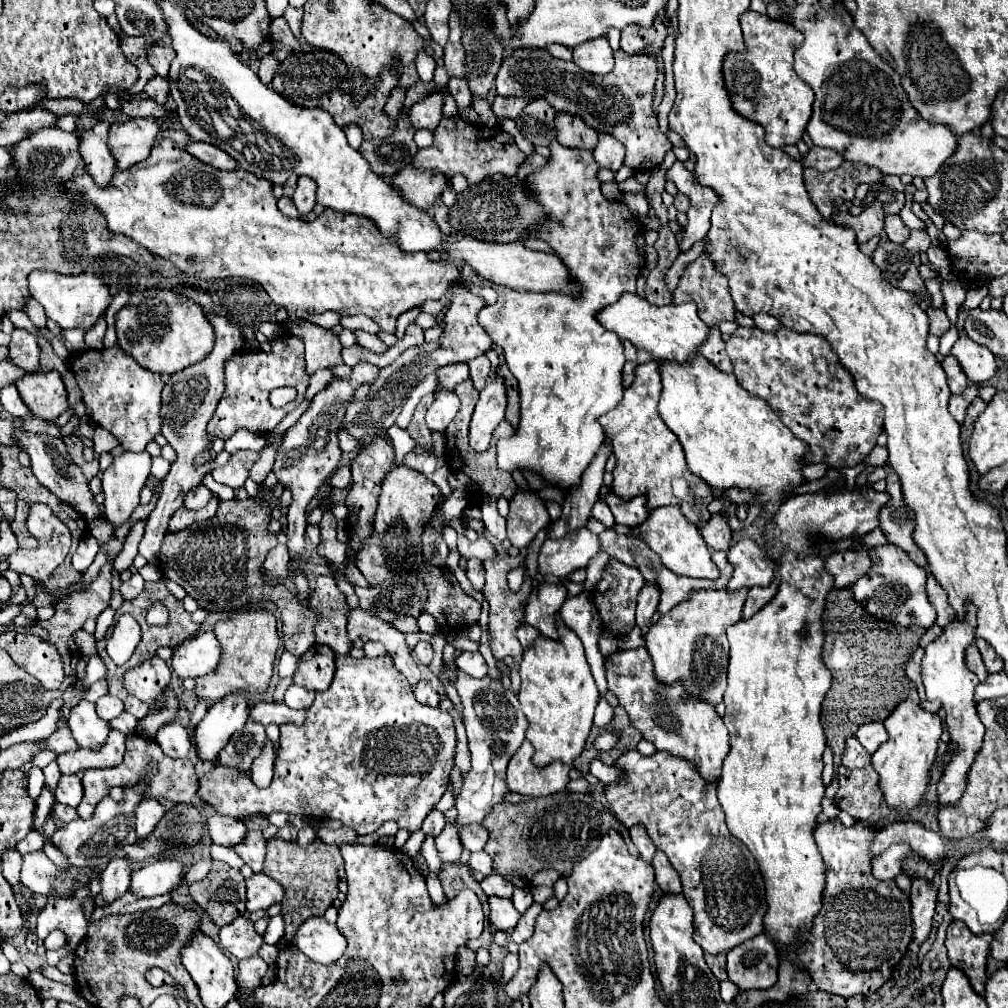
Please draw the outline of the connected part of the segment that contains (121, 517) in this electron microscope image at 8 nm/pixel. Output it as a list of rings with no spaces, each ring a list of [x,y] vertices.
[[[125,451],[113,459],[111,467],[103,473],[105,493],[105,517],[113,525],[121,525],[129,519],[139,505],[139,491],[145,485],[151,469],[151,455],[147,451]]]

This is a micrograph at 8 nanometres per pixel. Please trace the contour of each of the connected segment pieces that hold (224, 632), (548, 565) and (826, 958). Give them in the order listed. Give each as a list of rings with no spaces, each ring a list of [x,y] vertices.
[[[267,609],[239,613],[231,619],[223,619],[215,623],[215,635],[221,643],[221,659],[219,667],[213,673],[197,677],[195,695],[205,699],[209,705],[221,701],[229,691],[257,691],[263,693],[273,675],[273,661],[279,645],[277,637],[277,619]]]
[[[587,527],[571,531],[565,539],[545,539],[539,553],[539,573],[567,577],[573,571],[587,567],[599,551],[599,537]]]
[[[829,819],[825,823],[817,823],[813,837],[825,861],[825,891],[823,891],[823,907],[819,915],[813,919],[813,927],[803,933],[803,941],[799,943],[795,955],[797,961],[809,971],[811,979],[821,991],[829,991],[841,997],[853,995],[871,995],[883,983],[889,981],[895,965],[907,955],[909,945],[913,941],[913,919],[911,919],[911,903],[909,895],[901,891],[893,881],[885,883],[873,877],[871,871],[871,855],[869,843],[873,843],[873,835],[877,829],[863,821],[857,821],[851,827],[845,827],[839,819]]]

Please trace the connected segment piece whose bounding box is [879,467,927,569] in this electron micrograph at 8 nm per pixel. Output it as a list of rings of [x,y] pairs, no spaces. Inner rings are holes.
[[[889,467],[889,479],[887,479],[887,491],[891,495],[889,503],[881,509],[879,521],[881,521],[881,529],[885,533],[885,537],[889,539],[889,543],[903,547],[907,551],[907,555],[921,567],[927,569],[927,559],[925,553],[913,543],[911,533],[915,529],[915,515],[913,511],[905,505],[903,495],[901,495],[901,481],[897,479],[897,473],[893,471],[893,467]]]

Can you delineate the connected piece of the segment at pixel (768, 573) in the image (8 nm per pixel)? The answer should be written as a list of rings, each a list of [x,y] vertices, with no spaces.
[[[745,537],[739,539],[727,555],[733,565],[733,575],[727,589],[737,591],[741,587],[765,587],[775,579],[775,563],[767,557],[767,551],[757,545],[757,541]]]

